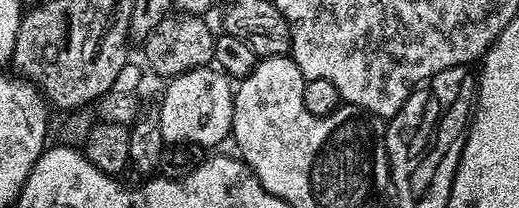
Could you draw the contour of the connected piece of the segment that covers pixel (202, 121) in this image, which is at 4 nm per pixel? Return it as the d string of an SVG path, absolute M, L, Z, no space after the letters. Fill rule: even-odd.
M215 66L194 67L167 80L168 88L160 99L158 114L165 144L197 143L200 147L212 147L227 140L232 133L234 117L234 83Z

